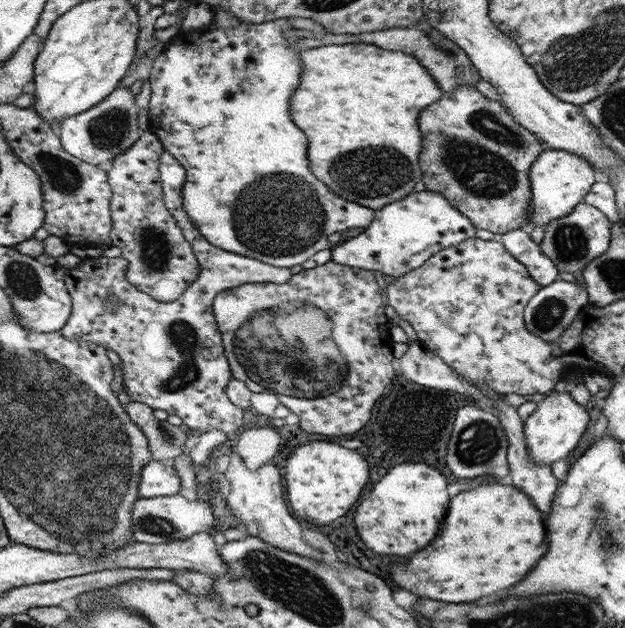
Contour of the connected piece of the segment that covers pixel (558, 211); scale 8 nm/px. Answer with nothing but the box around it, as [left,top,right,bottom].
[526,150,596,231]

